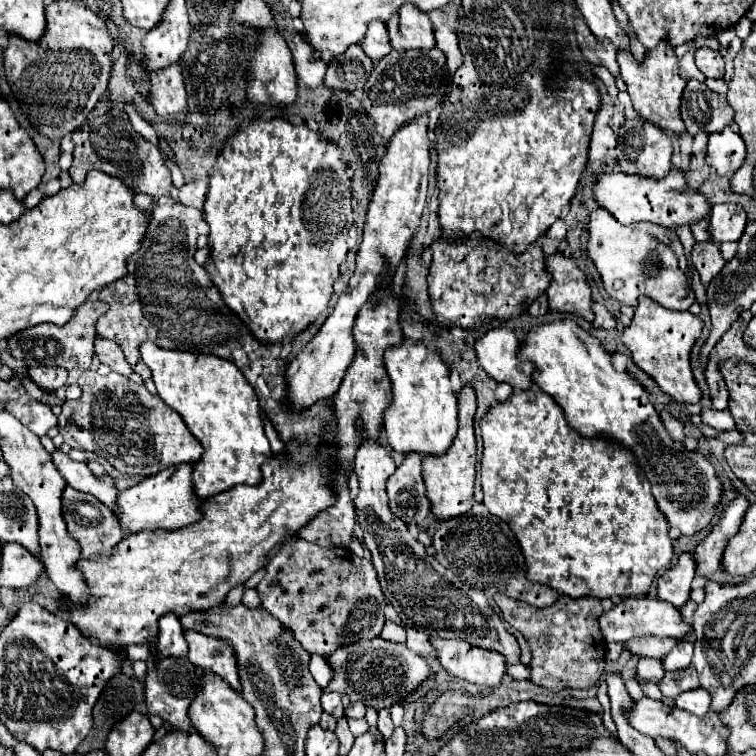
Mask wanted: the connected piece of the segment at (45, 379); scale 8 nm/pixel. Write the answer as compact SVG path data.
M32 366L28 368L28 374L40 388L50 388L50 390L62 388L68 378L68 372L64 368L48 368L48 366Z

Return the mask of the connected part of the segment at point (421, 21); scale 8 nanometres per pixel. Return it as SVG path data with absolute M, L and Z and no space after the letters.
M400 6L398 18L396 14L386 22L390 44L394 50L430 50L436 46L432 34L432 22L426 12L416 10L414 6Z

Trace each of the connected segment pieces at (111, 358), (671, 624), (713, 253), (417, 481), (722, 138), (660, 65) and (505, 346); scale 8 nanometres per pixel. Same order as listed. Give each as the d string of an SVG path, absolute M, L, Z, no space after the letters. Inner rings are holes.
M96 334L96 342L94 342L94 354L98 356L98 360L102 364L108 364L114 372L122 374L122 376L130 376L132 368L128 366L124 354L120 354L120 346L116 346L116 342L102 338Z
M626 598L616 604L612 610L604 612L600 618L600 632L604 634L606 642L626 642L636 636L658 636L658 638L674 638L684 640L694 628L682 618L680 610L668 602L658 598Z
M696 242L694 250L692 250L692 262L694 262L704 286L708 286L710 280L726 264L718 250L718 244L714 244L714 242Z
M408 454L404 462L386 482L386 492L390 498L390 510L404 524L420 526L430 514L430 502L424 494L422 482L422 456Z
M728 126L720 134L708 136L706 164L720 176L732 176L746 158L746 146L740 134Z
M660 42L654 50L648 50L644 62L636 62L632 54L618 54L620 74L626 82L626 92L632 98L632 108L638 112L640 118L658 126L660 130L670 130L674 134L682 134L684 122L680 118L680 98L686 86L686 80L678 76L678 58L674 48L668 42Z
M494 328L476 342L474 350L480 366L496 380L506 382L514 390L530 390L534 386L534 364L518 358L520 340L508 328Z

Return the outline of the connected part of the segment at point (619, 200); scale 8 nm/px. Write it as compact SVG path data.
M672 168L668 176L664 176L660 182L650 180L650 178L640 178L640 176L628 176L622 172L600 174L594 182L594 200L598 206L606 208L624 226L644 220L644 222L654 222L670 230L682 224L690 226L698 222L700 218L706 218L710 210L704 194L688 188L684 174L676 168Z

